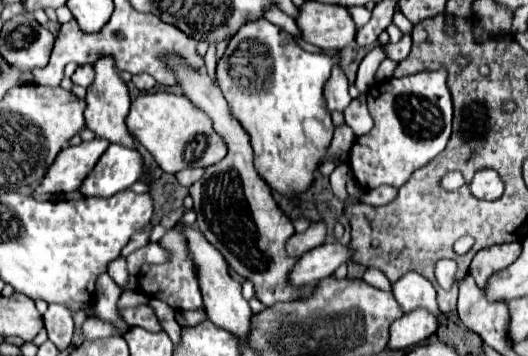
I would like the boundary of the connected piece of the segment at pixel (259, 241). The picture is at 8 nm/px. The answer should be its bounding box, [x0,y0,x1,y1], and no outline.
[180,70,316,306]

